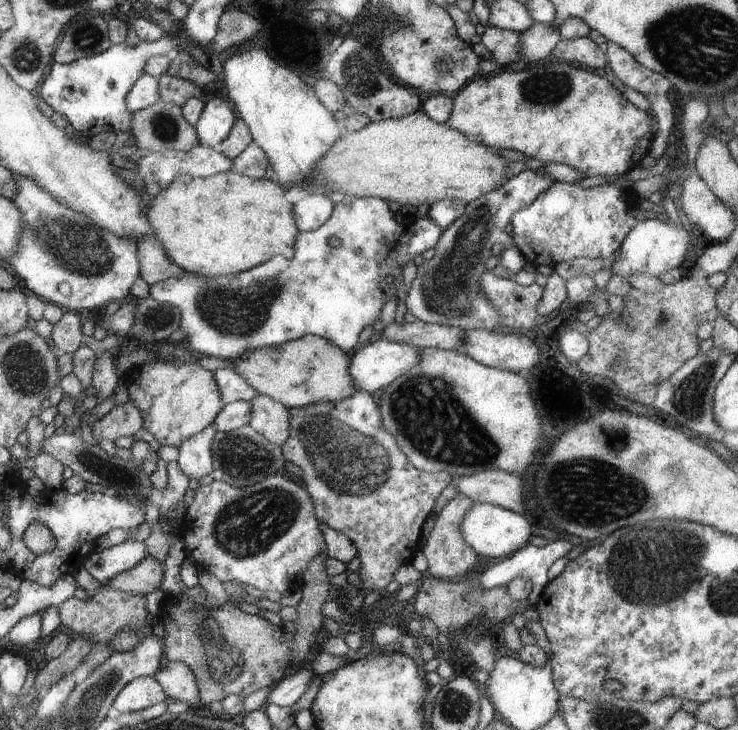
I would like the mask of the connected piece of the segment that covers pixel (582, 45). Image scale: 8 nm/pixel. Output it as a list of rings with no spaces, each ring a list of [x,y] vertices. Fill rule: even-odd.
[[[590,37],[562,39],[551,53],[559,61],[600,72],[607,68],[609,61],[605,46],[596,44]]]

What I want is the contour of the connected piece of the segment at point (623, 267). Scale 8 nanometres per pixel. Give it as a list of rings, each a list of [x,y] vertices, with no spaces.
[[[647,219],[639,222],[634,230],[623,240],[620,252],[615,252],[614,262],[610,268],[614,277],[628,281],[629,276],[636,273],[646,273],[659,277],[666,270],[681,267],[688,249],[698,241],[697,235],[682,226],[676,226],[670,220]]]

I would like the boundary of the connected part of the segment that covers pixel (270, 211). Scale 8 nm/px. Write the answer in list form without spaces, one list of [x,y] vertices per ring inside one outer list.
[[[233,169],[209,177],[177,176],[155,196],[148,218],[155,238],[180,268],[212,278],[247,271],[276,255],[292,258],[295,255],[295,240],[300,233],[296,216],[292,216],[292,204],[284,198],[282,186],[271,176],[253,179]]]

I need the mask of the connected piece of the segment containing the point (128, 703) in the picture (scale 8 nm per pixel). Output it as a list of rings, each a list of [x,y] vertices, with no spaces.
[[[154,676],[139,677],[128,683],[118,698],[115,699],[114,706],[118,712],[136,712],[155,705],[156,702],[164,701],[163,685]]]

